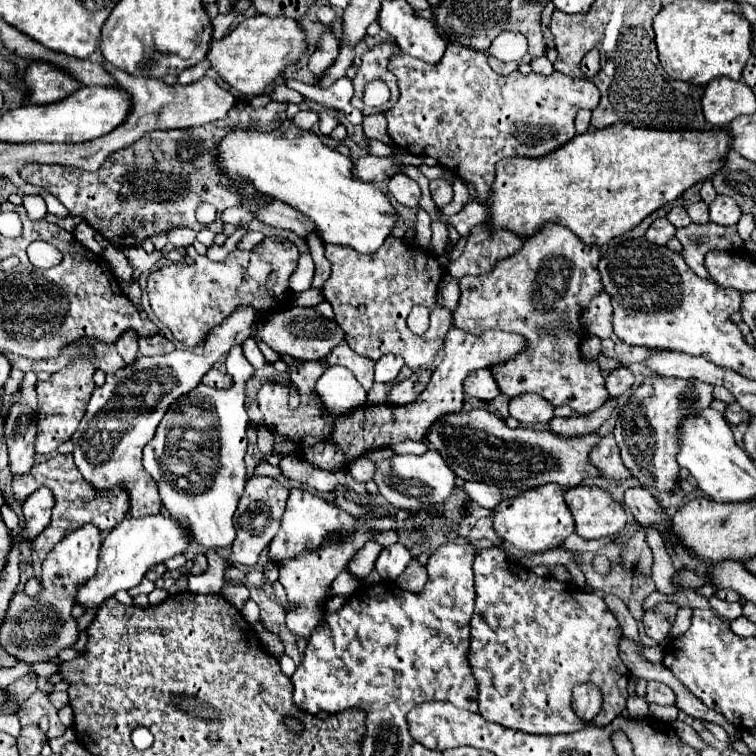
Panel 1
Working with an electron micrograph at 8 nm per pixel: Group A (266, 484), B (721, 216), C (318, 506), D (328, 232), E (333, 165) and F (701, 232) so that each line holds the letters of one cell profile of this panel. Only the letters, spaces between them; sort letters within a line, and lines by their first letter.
A
B
C
D E
F

